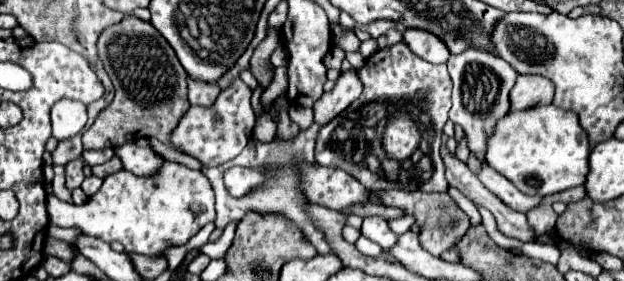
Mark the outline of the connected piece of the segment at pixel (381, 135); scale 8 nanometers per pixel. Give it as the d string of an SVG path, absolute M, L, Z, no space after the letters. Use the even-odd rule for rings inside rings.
M403 42L377 50L367 64L357 72L363 92L361 96L343 110L337 118L325 124L315 140L315 162L327 168L339 168L357 178L371 190L421 190L421 192L445 192L449 184L445 180L445 164L439 154L441 134L451 108L451 78L447 66L431 66L429 62L415 58ZM423 150L423 156L413 154Z

